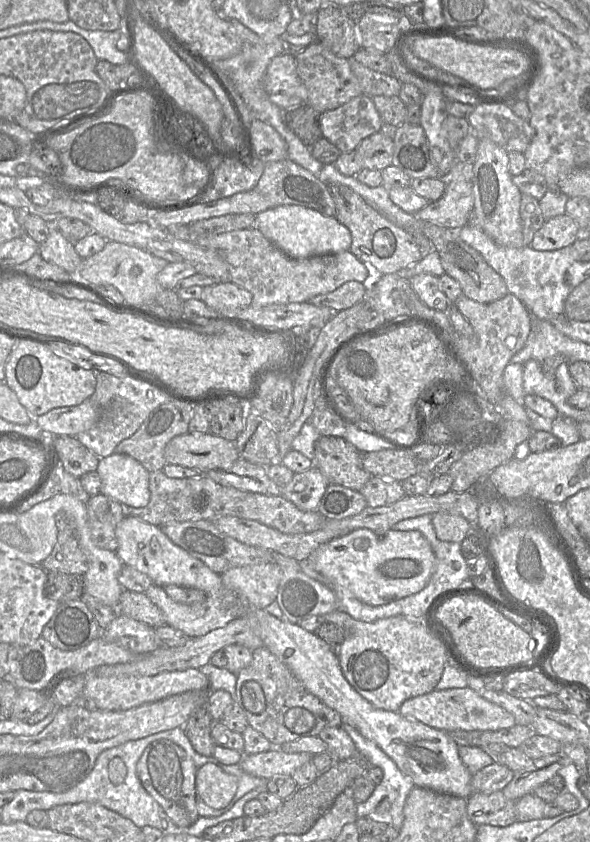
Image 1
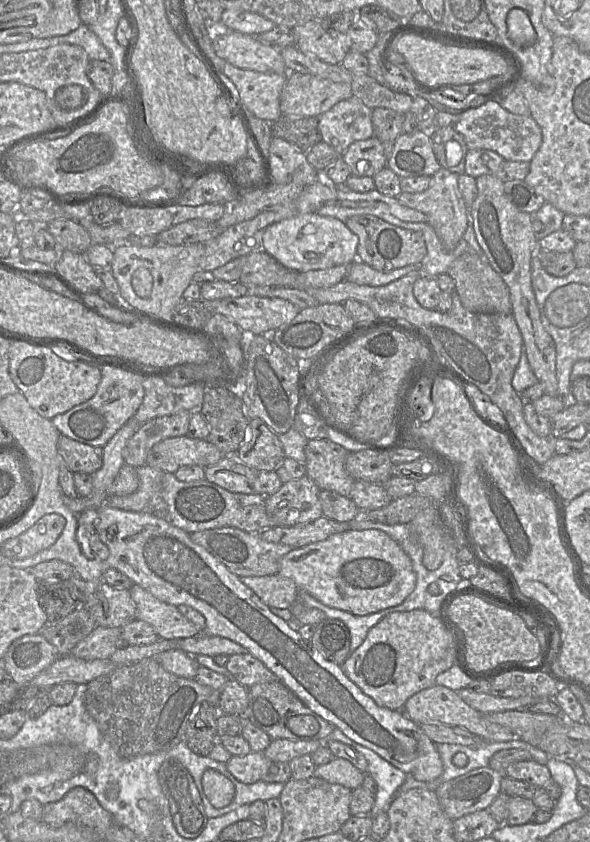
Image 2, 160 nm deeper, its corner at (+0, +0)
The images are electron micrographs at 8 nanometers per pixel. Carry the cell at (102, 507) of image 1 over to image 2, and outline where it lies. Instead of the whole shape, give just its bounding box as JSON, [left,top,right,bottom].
[77,508,109,561]

